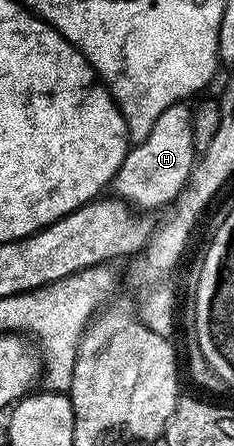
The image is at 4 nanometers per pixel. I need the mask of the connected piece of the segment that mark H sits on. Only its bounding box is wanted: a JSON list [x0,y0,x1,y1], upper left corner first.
[113,102,197,212]

